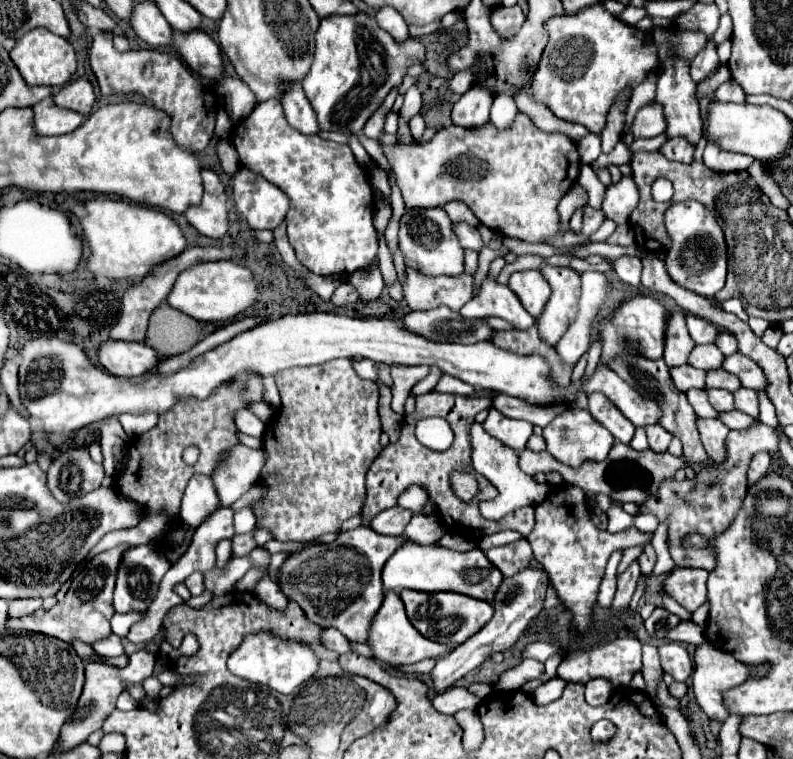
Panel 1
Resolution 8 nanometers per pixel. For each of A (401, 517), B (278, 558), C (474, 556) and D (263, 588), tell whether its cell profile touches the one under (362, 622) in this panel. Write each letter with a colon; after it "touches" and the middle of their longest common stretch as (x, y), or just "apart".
A: touches (382, 533)
B: touches (281, 566)
C: touches (385, 564)
D: touches (282, 591)

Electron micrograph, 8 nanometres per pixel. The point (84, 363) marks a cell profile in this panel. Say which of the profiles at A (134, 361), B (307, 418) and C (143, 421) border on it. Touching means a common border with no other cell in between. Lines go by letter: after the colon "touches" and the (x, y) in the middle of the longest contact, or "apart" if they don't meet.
A: touches (113, 374)
B: touches (312, 365)
C: touches (139, 412)

